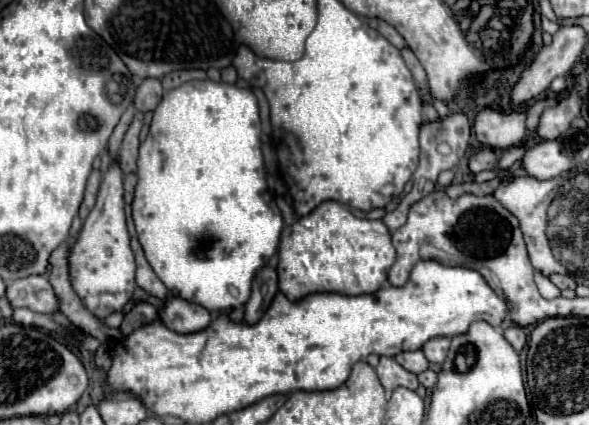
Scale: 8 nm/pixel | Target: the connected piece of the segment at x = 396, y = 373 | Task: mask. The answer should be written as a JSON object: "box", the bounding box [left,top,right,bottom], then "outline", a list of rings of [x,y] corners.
{"box":[376,357,420,391],"outline":[[[380,357],[376,373],[378,373],[378,379],[386,391],[394,391],[396,387],[408,387],[408,389],[416,391],[420,386],[416,375],[406,371],[392,357]]]}

